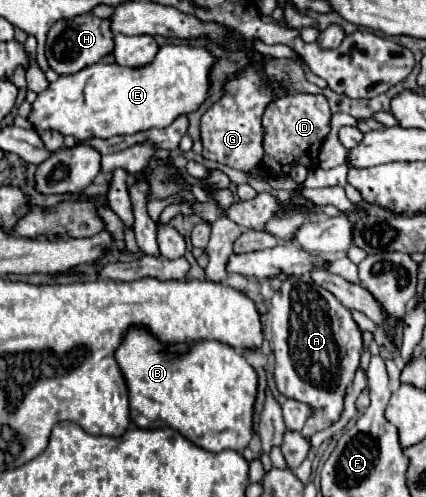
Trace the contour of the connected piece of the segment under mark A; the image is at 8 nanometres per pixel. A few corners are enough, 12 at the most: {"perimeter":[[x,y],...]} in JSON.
{"perimeter":[[311,275],[271,299],[275,383],[315,409],[343,411],[363,339]]}

